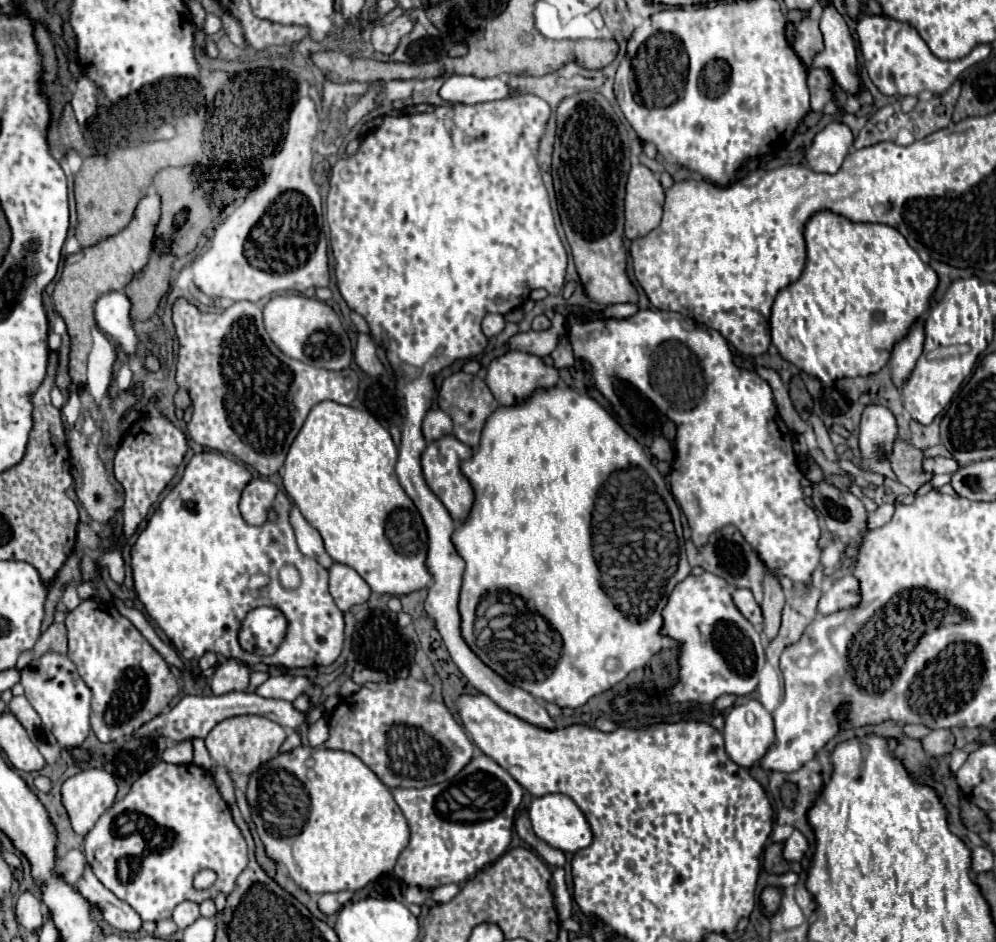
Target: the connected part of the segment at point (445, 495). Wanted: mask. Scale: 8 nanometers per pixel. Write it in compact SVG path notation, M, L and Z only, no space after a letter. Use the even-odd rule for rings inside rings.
M452 434L442 436L440 440L428 444L428 448L422 454L422 472L424 472L428 488L440 498L440 502L446 506L446 510L450 512L454 522L458 522L458 524L462 524L468 518L470 506L474 504L474 490L472 490L468 478L460 472L460 462L470 456L472 456L472 448L462 444Z

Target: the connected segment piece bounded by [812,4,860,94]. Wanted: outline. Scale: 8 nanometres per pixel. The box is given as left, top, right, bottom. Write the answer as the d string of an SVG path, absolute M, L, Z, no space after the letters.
M830 4L822 8L820 30L824 36L824 50L814 58L812 66L828 68L842 90L856 94L860 84L856 70L856 48L846 20Z

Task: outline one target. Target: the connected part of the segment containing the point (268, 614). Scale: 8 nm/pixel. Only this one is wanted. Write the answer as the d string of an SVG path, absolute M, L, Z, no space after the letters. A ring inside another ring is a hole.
M258 606L246 614L238 630L238 642L244 650L268 656L282 644L286 636L286 616L274 606Z

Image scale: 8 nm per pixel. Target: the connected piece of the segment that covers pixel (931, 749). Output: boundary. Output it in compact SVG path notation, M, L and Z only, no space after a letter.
M932 730L920 742L924 752L934 758L950 754L954 750L954 736L950 734L950 730Z

